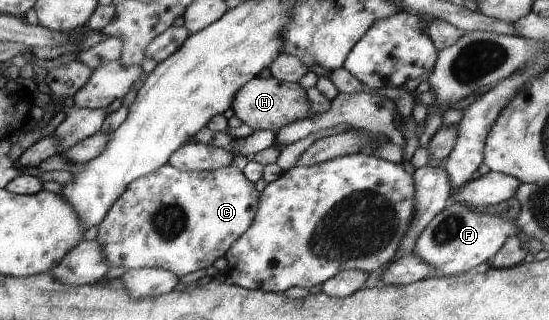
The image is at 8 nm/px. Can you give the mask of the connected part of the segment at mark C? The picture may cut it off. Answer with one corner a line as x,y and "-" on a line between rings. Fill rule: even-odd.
167,163
153,169
149,174
141,175
134,178
125,187
121,195
118,196
108,211
104,214
102,221
98,224
98,233
95,240
102,248
106,263
110,267
123,267
126,270
130,268
162,268
171,271
177,278
198,269
205,269
209,267
215,259
223,257
226,250
248,229
252,218
255,216
257,210
259,192
255,188
255,184
246,179
242,172
236,169
232,164
229,166
218,168
212,171
180,171

